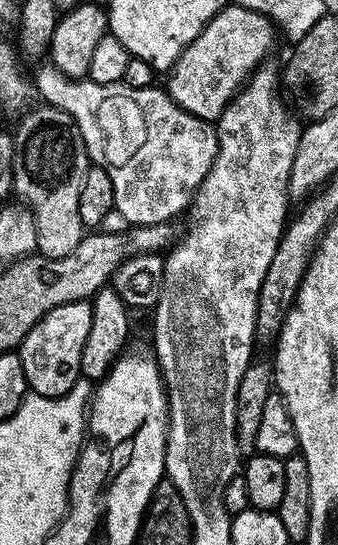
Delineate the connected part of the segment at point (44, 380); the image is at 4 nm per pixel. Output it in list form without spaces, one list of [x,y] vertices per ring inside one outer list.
[[[90,300],[68,302],[48,310],[28,331],[20,347],[24,362],[24,374],[28,378],[30,392],[35,396],[67,396],[72,386],[82,376],[80,354],[84,354],[84,342],[92,326]]]

